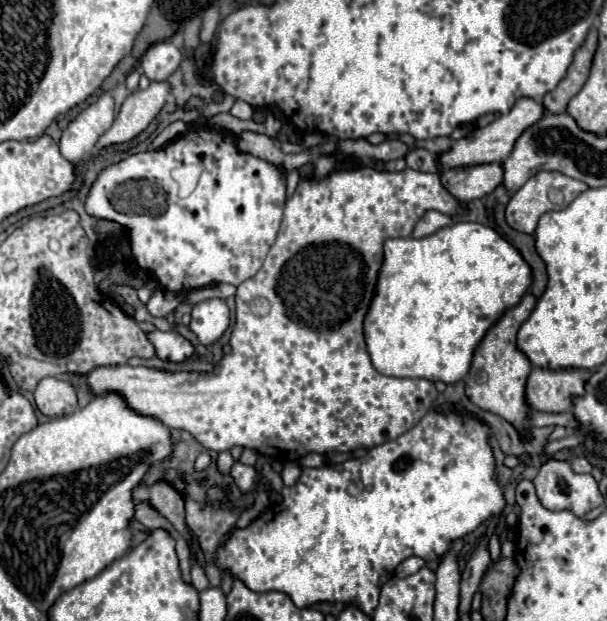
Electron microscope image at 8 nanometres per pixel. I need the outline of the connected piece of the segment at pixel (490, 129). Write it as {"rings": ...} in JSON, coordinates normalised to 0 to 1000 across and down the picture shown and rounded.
{"rings":[[[876,158],[853,161],[853,164],[847,167],[847,174],[843,174],[837,184],[817,190],[811,200],[804,200],[804,203],[797,203],[797,206],[781,209],[781,213],[771,216],[768,222],[751,225],[751,229],[745,232],[745,242],[725,248],[722,258],[725,258],[725,264],[735,267],[735,271],[774,267],[774,264],[804,264],[804,261],[830,261],[830,258],[840,251],[840,245],[843,245],[847,229],[853,225],[853,219],[857,219],[863,209],[870,209],[883,193],[890,193],[893,184],[896,184],[896,171],[893,171],[890,164],[883,164],[883,161],[876,161]]]}

